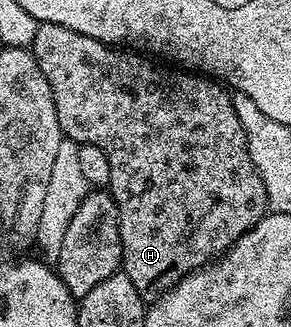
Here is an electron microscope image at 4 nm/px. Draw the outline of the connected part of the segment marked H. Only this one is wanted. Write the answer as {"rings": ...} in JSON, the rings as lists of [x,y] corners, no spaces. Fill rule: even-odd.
{"rings":[[[41,23],[37,26],[37,34],[31,46],[39,69],[51,83],[51,93],[55,95],[55,107],[59,115],[59,127],[68,140],[83,145],[100,147],[107,155],[107,163],[111,163],[111,179],[107,192],[115,199],[119,219],[119,235],[121,236],[121,269],[135,283],[135,291],[147,303],[161,297],[168,289],[174,289],[188,273],[194,273],[209,262],[217,260],[227,252],[269,209],[267,191],[263,187],[263,179],[259,179],[259,171],[255,171],[255,163],[251,163],[251,155],[247,151],[247,139],[243,131],[243,123],[239,123],[239,115],[235,115],[235,103],[230,90],[224,84],[186,71],[181,67],[170,67],[158,63],[137,51],[125,47],[106,45],[99,39],[91,39],[91,35],[79,35],[79,31],[71,31],[67,27],[59,27],[55,23]]]}

